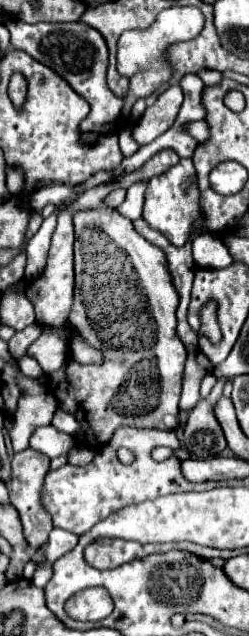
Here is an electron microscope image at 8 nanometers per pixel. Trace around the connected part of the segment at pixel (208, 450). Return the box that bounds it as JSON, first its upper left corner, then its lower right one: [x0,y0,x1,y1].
[184,377,228,459]

